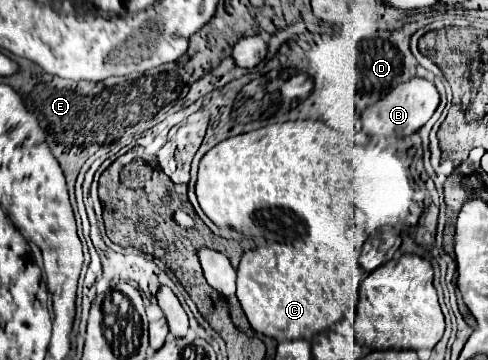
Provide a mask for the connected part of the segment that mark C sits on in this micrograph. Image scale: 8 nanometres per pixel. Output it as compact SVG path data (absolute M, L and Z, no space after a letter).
M273 244L243 254L241 264L237 268L237 300L255 332L275 340L309 340L315 334L329 328L331 324L339 322L347 312L355 308L361 280L363 270L359 266L359 248L339 250L317 244Z

